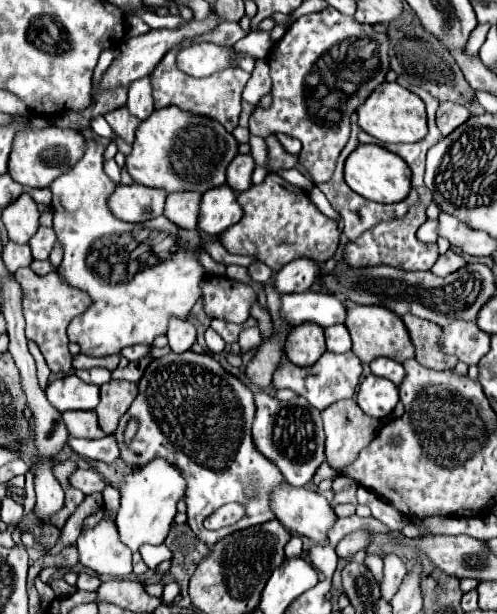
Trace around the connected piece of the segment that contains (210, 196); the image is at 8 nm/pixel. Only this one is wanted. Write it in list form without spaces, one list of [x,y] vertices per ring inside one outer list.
[[[221,185],[215,187],[201,197],[199,217],[197,217],[197,229],[205,235],[221,235],[227,227],[235,225],[243,217],[243,211],[237,203],[235,191],[231,187]]]

